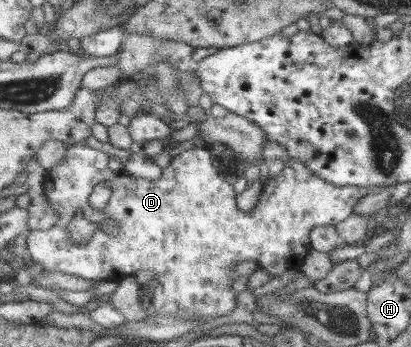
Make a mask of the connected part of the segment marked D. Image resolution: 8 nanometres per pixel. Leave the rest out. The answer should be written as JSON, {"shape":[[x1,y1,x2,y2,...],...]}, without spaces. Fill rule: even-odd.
{"shape":[[82,142,69,147,66,146,63,161,59,165,47,170,47,173,45,174,43,181,43,195,51,208,59,213,59,218,48,230,33,230,30,232,26,240,27,259,29,264,39,265,42,271,61,272,85,280,91,280,95,283,103,280,112,280,113,282,120,283,126,276,133,276,137,271,151,271,155,274,155,280,157,282,151,296,151,314,165,315,165,317,177,317,177,319,189,319,189,321,199,321,199,323,203,324,215,317,226,316,231,314,232,311,235,311,235,307,237,307,238,292,233,290,233,285,237,283,237,279,234,279,231,269,237,262,254,261,256,265,259,265,260,269,266,270,276,277,285,275,285,273,289,272,291,269,301,269,305,258,307,258,307,255,309,255,312,249,310,236,313,228,318,225,336,226,338,223,345,221,348,217,351,217,352,214,354,214,356,205,358,205,360,199,367,194,368,188,354,185,335,185,333,182,328,182,325,178,322,178,318,173,315,173,305,162,299,161,295,158,290,158,285,163,284,168,279,174,270,176,267,179,267,182,263,185,256,206,252,210,246,212,239,209,239,205,237,205,237,193,235,193,235,189,233,189,233,184,231,185,229,181,225,181,221,174,219,174,219,171,215,169,211,153,209,153,208,148,202,146,202,144,196,143,191,149,189,149,189,151,184,151,173,157,171,163,165,168,164,175,153,181,143,177,131,176,124,172,115,175,115,173,112,173,111,169,109,169,109,155,103,153,103,151,93,149,93,147,89,147,89,145],[103,182,110,183,114,194,111,196,111,201,109,201,107,209,97,209,89,203,89,198,91,197,91,193,93,193,93,189],[78,214,86,217,89,221,92,221,97,225,99,222,105,221,107,218,113,218,118,221,120,231,118,231,118,233,107,233,102,227,100,227,100,225,98,225,98,230,93,234,93,239,91,239,91,241,85,243,77,242,71,237,68,227,71,220,75,219,75,216]]}

